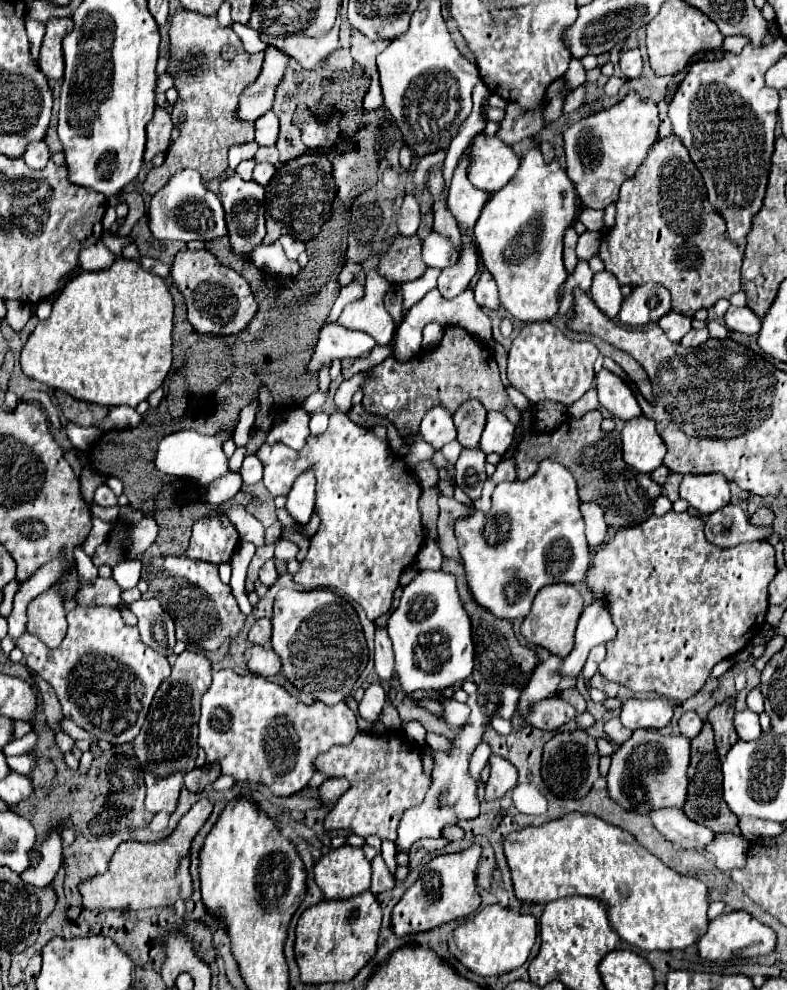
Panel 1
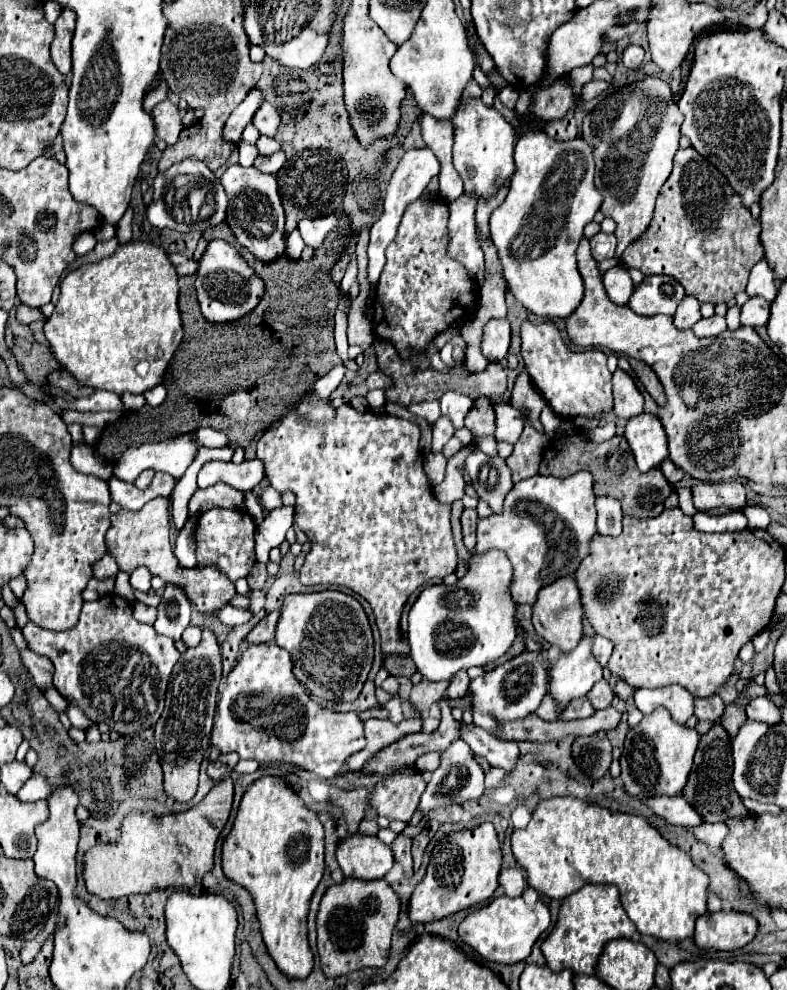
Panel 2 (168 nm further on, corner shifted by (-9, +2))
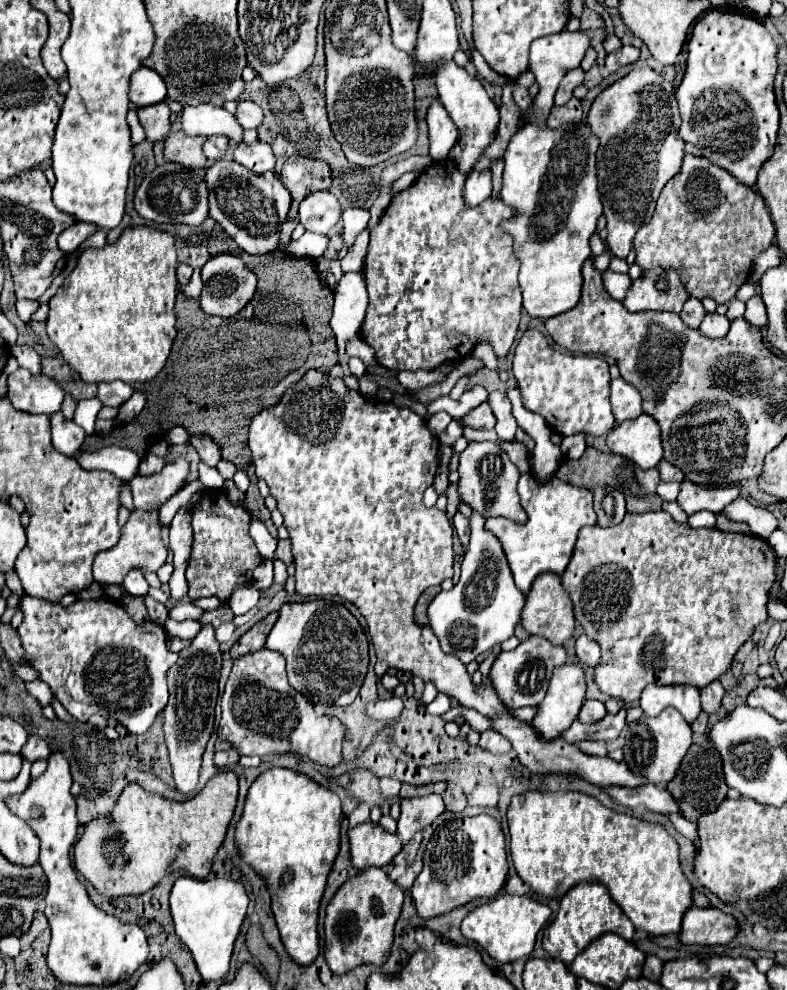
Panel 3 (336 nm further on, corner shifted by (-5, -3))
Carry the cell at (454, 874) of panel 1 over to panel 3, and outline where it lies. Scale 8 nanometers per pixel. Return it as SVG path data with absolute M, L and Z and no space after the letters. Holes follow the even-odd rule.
M486 814L452 818L436 826L422 860L424 868L412 886L412 900L422 918L446 914L474 898L494 898L502 890L510 868L502 824Z

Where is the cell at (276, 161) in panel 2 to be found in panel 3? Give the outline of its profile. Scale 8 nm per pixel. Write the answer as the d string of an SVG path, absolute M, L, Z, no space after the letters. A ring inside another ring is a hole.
M256 140L252 144L238 144L234 148L234 160L240 162L242 166L246 166L248 170L256 172L256 174L272 172L274 162L276 162L270 146L260 142L260 140Z

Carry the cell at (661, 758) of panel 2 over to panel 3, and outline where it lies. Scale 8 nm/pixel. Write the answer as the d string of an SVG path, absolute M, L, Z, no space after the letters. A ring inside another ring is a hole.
M668 708L656 718L642 716L638 722L628 724L624 760L638 774L648 774L648 782L652 782L656 786L666 786L668 780L672 780L672 774L676 774L690 744L692 744L690 724L684 722L684 718L680 718L680 714L676 710Z

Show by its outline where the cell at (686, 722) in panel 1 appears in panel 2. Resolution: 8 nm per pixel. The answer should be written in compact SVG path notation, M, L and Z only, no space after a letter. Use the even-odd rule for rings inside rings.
M718 695L712 697L704 697L704 699L696 699L694 701L694 715L698 717L698 721L720 721L724 711L724 703Z

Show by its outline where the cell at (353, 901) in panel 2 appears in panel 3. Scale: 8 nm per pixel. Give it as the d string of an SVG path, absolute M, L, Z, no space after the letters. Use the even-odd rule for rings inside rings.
M366 868L340 886L326 910L324 954L334 974L346 974L360 964L382 966L394 942L394 926L402 912L404 892L382 868Z

